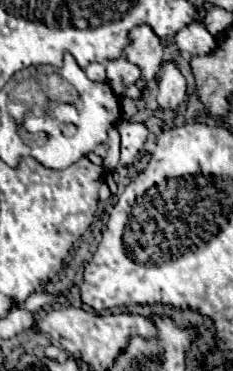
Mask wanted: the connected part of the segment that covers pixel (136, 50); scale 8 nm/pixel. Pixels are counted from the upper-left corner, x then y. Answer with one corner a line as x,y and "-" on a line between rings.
149,25
133,27
129,31
129,45
125,47
125,57
141,67
145,81
153,81
159,75
163,61
161,39
153,33

